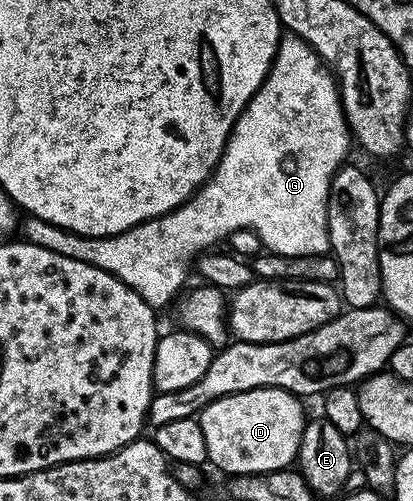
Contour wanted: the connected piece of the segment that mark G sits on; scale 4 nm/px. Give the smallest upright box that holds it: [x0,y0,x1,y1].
[21,33,353,309]

